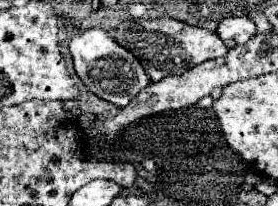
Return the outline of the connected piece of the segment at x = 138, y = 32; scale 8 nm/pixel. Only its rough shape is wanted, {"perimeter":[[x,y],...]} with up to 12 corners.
{"perimeter":[[171,17],[119,21],[113,39],[151,81],[223,57],[215,33]]}

